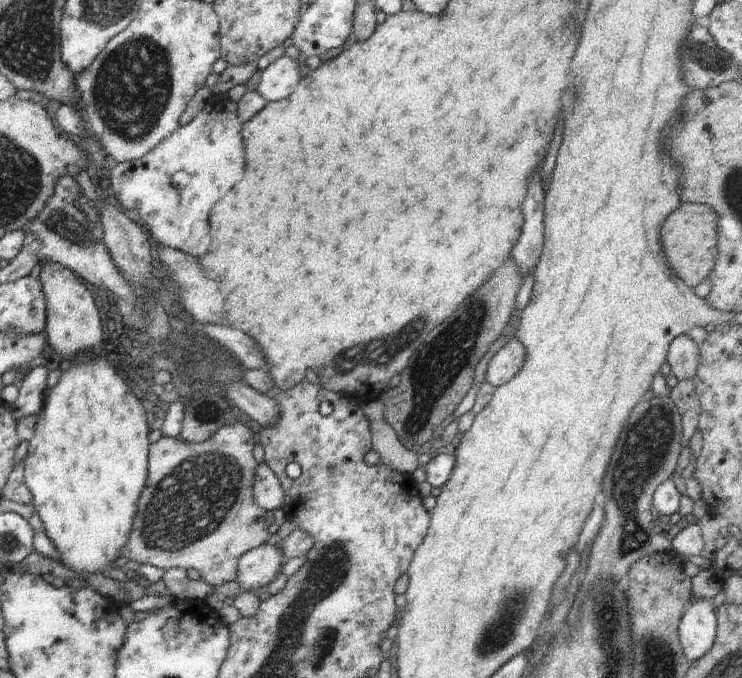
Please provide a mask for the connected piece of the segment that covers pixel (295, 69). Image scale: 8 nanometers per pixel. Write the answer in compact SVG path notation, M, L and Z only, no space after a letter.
M284 55L261 70L257 92L269 102L288 98L302 78L298 62Z

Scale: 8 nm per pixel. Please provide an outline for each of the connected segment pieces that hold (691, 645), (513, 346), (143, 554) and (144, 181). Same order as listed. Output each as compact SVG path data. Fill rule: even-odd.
M708 598L690 600L683 610L678 632L682 650L691 662L706 656L716 642L716 611L714 600Z
M514 337L498 350L489 361L486 382L494 388L510 382L524 366L525 356L526 351L523 343Z
M234 422L222 426L208 442L186 442L180 437L161 437L149 446L148 480L138 500L134 524L130 530L128 544L120 550L120 556L156 568L192 568L200 573L208 584L220 586L236 580L238 560L249 550L266 544L271 534L266 522L266 511L262 510L252 496L254 476L258 464L252 450L257 442L254 432L244 424Z
M213 93L207 107L200 110L188 124L178 126L168 138L142 158L132 162L112 163L110 184L114 196L127 213L133 213L137 220L147 227L156 243L185 252L190 256L200 256L210 246L208 216L212 206L232 190L236 182L242 180L244 172L244 142L240 138L243 123L238 118L237 103L227 94Z

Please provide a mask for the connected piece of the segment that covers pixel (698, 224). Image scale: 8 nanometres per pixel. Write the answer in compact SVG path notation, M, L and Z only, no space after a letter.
M687 203L674 210L660 226L662 252L670 270L690 288L702 283L714 270L718 258L718 232L716 232L716 214L710 206L700 203Z

